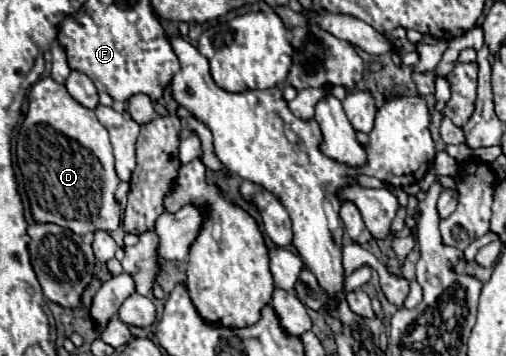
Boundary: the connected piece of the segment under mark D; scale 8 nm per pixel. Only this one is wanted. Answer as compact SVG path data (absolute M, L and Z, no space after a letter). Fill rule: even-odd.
M49 76L31 88L29 112L21 128L27 144L17 148L17 164L23 174L33 218L69 228L79 236L95 230L117 230L121 224L121 208L115 202L119 178L113 166L109 134L95 112L81 106L69 96L63 84ZM69 138L79 144L69 144Z

